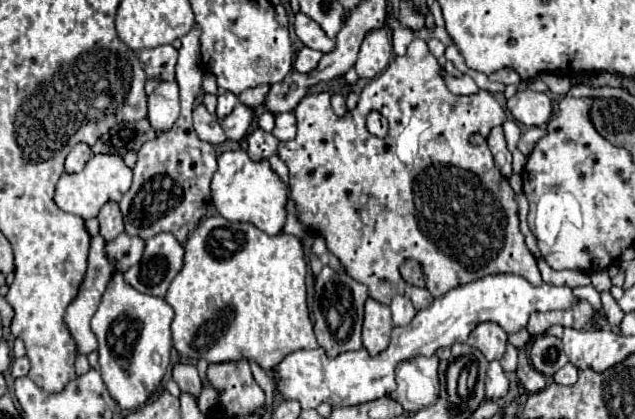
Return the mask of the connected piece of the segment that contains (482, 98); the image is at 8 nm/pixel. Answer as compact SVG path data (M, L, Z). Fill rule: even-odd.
M414 39L408 45L406 55L396 57L386 71L376 75L362 89L356 109L346 115L338 117L334 113L328 91L306 95L294 109L294 115L298 119L298 133L292 141L280 143L278 155L290 171L290 197L296 203L298 219L308 231L324 237L328 251L340 259L344 271L354 281L368 287L372 299L388 305L392 297L404 293L420 311L426 309L434 297L442 297L442 293L450 291L454 285L464 285L490 273L516 273L532 285L542 285L536 259L528 251L518 229L518 205L514 203L512 187L496 169L488 145L470 143L470 135L480 133L486 137L492 127L502 125L506 113L490 91L478 91L474 95L450 93L442 81L440 65L428 51L426 41ZM372 109L380 111L390 123L390 131L384 139L366 131L366 115ZM414 115L432 121L432 125L420 135L414 163L404 163L396 153L396 139ZM406 259L416 259L422 265L428 289L408 283L404 289L404 279L400 277L398 267Z

